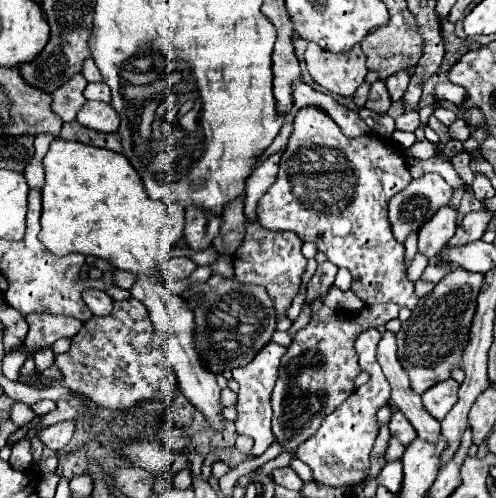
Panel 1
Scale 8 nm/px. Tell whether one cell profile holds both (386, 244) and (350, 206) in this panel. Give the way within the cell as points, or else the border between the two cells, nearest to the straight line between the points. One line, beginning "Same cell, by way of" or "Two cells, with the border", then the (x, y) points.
Same cell, by way of (386, 245)

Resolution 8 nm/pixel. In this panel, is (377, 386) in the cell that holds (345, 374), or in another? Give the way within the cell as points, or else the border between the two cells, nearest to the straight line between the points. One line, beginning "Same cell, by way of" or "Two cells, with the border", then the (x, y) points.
Two cells, with the border (362, 371), (358, 363), (357, 353), (355, 352), (354, 341), (356, 340), (356, 337), (361, 335), (364, 329), (370, 327), (377, 328)

